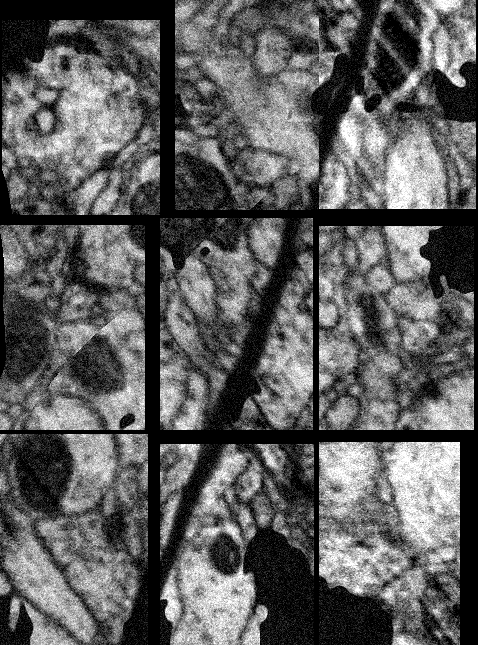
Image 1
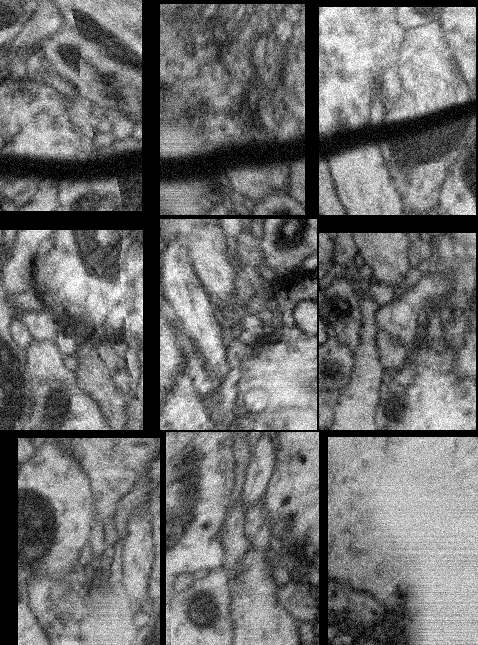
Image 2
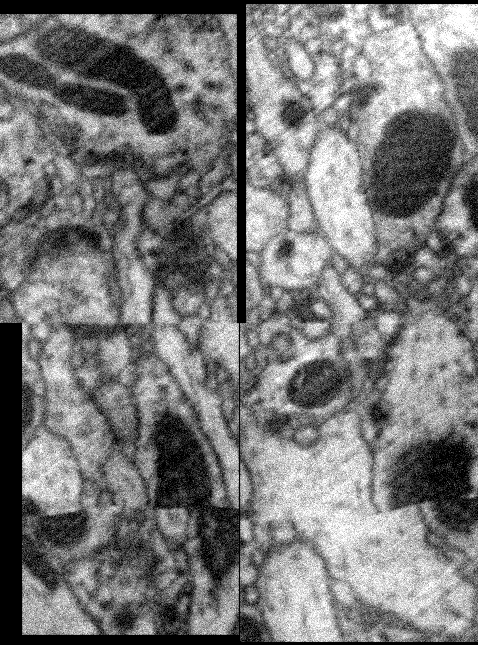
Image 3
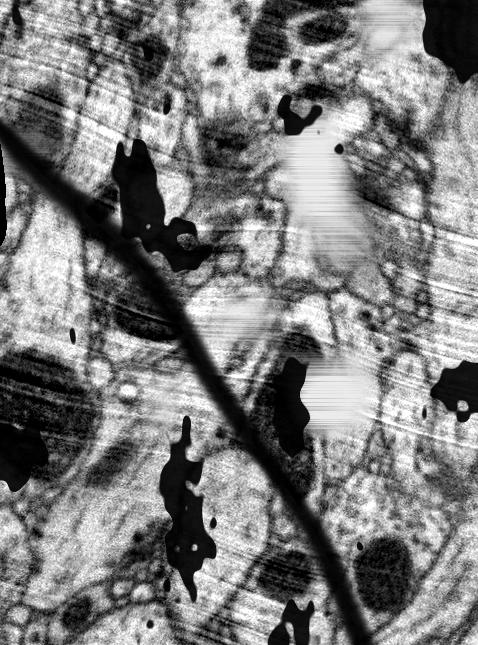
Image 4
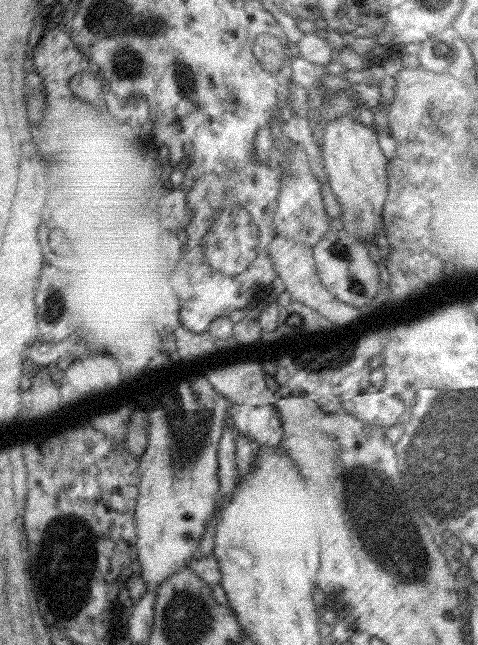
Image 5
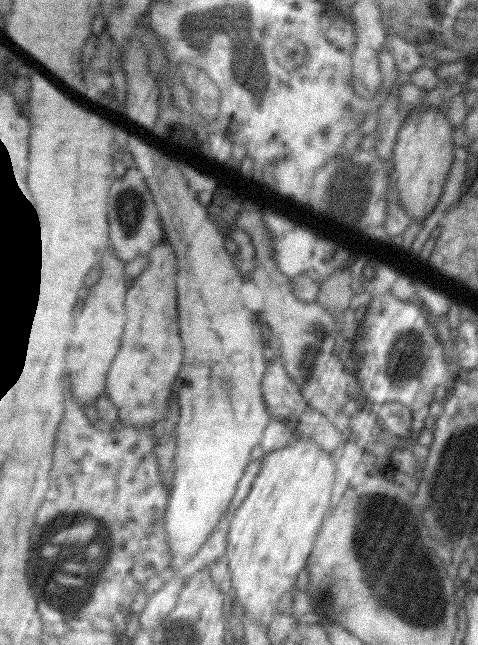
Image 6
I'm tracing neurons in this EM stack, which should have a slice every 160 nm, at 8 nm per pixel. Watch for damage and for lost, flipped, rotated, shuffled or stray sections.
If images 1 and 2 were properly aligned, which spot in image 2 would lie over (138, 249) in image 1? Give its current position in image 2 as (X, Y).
(101, 282)

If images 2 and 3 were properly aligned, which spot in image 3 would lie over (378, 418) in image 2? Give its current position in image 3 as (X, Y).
(367, 424)

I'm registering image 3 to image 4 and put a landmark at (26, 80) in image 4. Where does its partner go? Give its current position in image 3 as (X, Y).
(418, 127)

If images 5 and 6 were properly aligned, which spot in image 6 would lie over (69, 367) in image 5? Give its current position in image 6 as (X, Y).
(133, 291)

